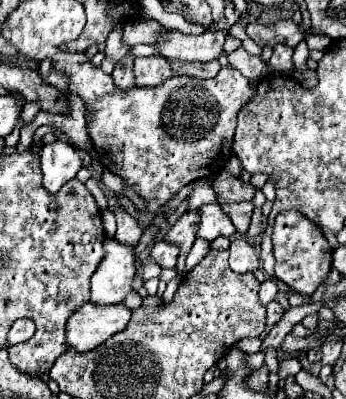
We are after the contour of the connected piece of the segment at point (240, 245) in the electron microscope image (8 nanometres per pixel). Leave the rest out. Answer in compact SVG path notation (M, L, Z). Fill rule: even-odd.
M237 238L231 242L229 268L233 268L233 272L239 272L239 274L253 272L259 268L259 256L245 238Z

